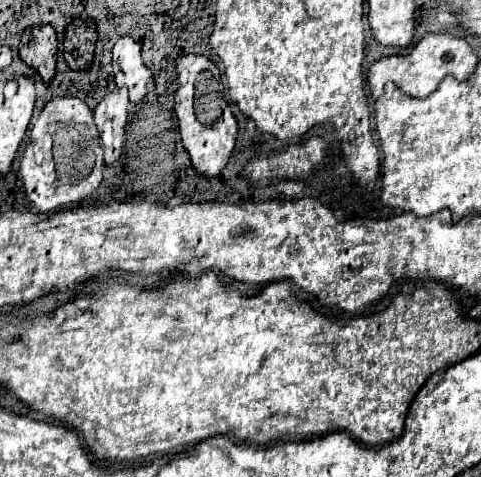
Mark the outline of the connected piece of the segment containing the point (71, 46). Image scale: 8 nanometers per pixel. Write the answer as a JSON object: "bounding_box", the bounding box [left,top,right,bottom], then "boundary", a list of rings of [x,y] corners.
{"bounding_box":[63,19,97,69],"boundary":[[[73,19],[65,29],[63,39],[63,55],[71,69],[87,69],[93,59],[93,49],[97,41],[95,27],[91,27],[91,19]]]}

